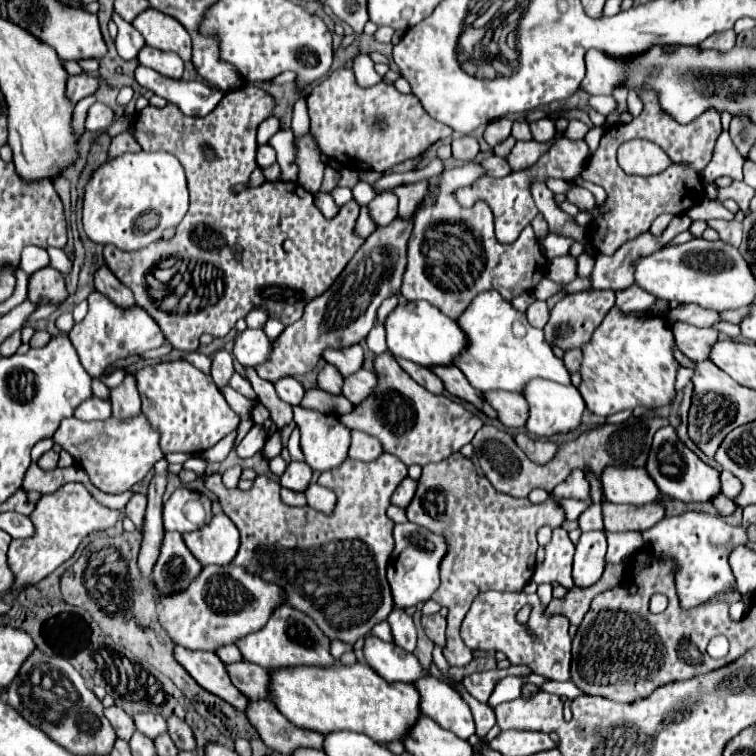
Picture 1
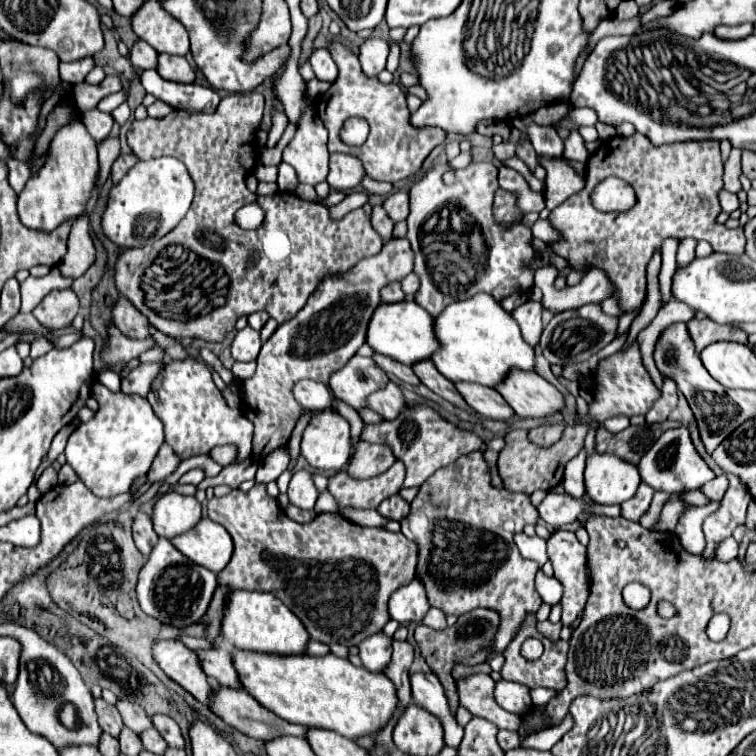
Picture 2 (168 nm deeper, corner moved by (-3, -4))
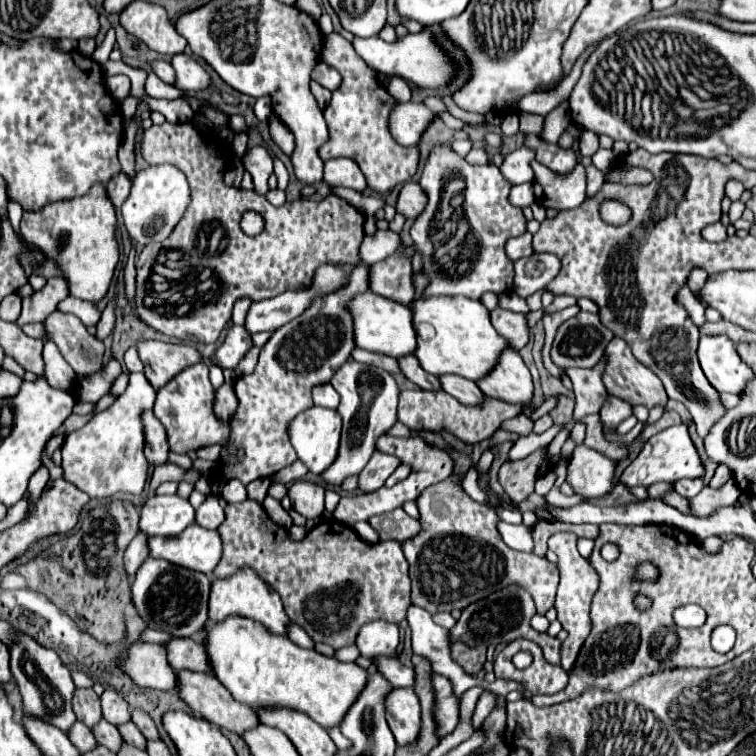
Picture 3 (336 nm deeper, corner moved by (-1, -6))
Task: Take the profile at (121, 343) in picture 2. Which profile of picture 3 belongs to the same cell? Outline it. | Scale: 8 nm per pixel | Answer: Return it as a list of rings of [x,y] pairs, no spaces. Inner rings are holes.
[[[129,348],[129,350],[125,352],[125,366],[127,366],[129,372],[141,372],[141,370],[143,370],[143,364],[141,364],[135,348]]]

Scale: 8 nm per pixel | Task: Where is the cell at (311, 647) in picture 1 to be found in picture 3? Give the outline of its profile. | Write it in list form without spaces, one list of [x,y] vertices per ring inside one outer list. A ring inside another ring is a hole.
[[[241,568],[237,574],[233,574],[231,578],[225,578],[225,580],[213,578],[213,590],[211,590],[211,598],[209,598],[209,620],[213,624],[217,624],[217,622],[227,620],[229,616],[241,616],[241,618],[257,620],[275,636],[287,636],[289,624],[291,624],[277,592],[273,588],[269,588],[257,576],[255,570],[249,570],[249,568]]]

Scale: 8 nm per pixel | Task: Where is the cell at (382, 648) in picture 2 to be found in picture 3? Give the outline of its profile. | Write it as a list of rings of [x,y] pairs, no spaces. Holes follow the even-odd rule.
[[[369,622],[361,628],[357,636],[357,648],[365,658],[377,656],[393,656],[399,644],[399,628],[389,622]]]

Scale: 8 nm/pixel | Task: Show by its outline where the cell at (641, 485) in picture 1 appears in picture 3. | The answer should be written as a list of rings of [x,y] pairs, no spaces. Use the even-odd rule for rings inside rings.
[[[577,446],[567,466],[567,482],[573,486],[575,494],[585,500],[599,500],[613,492],[615,470],[617,462],[611,458],[599,454],[597,450]]]

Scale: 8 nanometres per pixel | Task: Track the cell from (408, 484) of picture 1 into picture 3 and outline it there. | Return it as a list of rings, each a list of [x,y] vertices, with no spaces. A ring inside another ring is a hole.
[[[403,508],[373,516],[373,518],[369,518],[369,524],[379,532],[381,540],[395,538],[395,540],[403,542],[403,538],[411,538],[419,530],[419,522],[411,516],[407,516]]]

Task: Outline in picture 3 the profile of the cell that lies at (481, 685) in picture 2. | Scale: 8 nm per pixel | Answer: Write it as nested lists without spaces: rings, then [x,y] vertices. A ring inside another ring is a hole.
[[[433,674],[433,684],[435,684],[435,694],[437,694],[437,710],[435,718],[439,724],[437,736],[443,738],[445,734],[453,732],[459,720],[459,698],[453,692],[453,684],[449,678],[441,674]]]

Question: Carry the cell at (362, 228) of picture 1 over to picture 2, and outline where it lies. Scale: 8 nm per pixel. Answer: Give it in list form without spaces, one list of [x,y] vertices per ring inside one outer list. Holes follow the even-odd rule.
[[[373,206],[371,224],[373,224],[373,228],[379,232],[379,236],[381,236],[383,240],[389,240],[389,238],[391,238],[391,232],[393,232],[395,222],[387,216],[387,212],[385,212],[381,206]]]

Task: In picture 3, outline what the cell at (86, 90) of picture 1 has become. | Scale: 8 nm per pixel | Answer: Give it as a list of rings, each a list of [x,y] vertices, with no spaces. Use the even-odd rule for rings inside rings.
[[[123,74],[111,76],[107,82],[107,90],[113,98],[125,98],[129,94],[129,78]]]

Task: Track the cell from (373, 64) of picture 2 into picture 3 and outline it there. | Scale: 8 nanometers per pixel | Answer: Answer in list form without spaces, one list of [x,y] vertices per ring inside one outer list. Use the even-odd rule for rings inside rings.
[[[421,30],[419,34],[407,34],[405,38],[397,38],[397,42],[393,42],[393,44],[381,40],[379,36],[355,38],[353,48],[365,60],[365,64],[369,68],[373,68],[375,72],[387,74],[387,76],[397,74],[397,76],[405,78],[407,82],[427,86],[427,88],[443,86],[449,80],[451,70],[453,70],[453,64],[449,62],[449,58],[445,58],[445,54],[433,42],[433,36],[427,30]]]

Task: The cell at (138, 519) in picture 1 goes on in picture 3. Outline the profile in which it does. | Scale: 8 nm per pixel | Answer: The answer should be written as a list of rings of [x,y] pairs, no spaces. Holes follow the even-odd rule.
[[[139,532],[139,534],[131,540],[129,548],[125,550],[125,568],[127,568],[127,572],[129,572],[129,578],[135,576],[135,572],[139,570],[139,566],[141,566],[141,564],[145,562],[145,558],[149,556],[147,538],[149,538],[149,536],[145,536],[143,532]]]

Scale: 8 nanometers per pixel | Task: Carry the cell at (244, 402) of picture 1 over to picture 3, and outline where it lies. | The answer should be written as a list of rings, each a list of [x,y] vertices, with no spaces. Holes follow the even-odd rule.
[[[217,444],[205,446],[205,448],[201,448],[201,450],[197,452],[197,456],[203,458],[203,460],[213,460],[213,462],[217,462],[217,460],[221,458],[221,446],[217,446]]]

